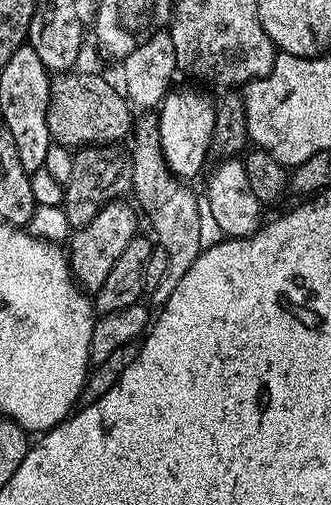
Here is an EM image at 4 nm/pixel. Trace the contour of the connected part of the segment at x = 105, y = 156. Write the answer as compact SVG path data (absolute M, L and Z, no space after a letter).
M93 144L90 146L79 147L73 153L74 172L70 172L70 180L64 188L64 201L62 207L65 216L69 220L72 228L79 228L90 224L90 220L94 220L94 216L98 216L98 212L106 204L123 199L132 188L132 156L131 153L120 151L121 147L116 144Z

